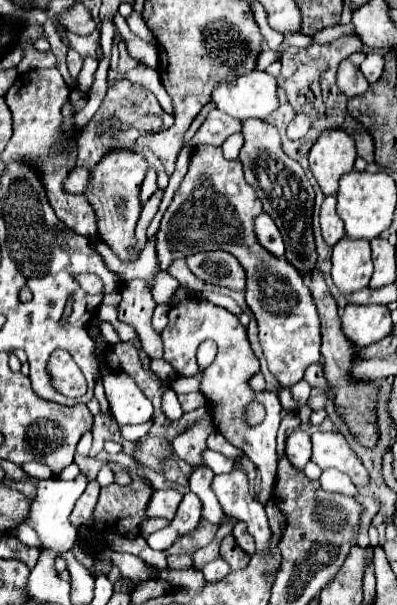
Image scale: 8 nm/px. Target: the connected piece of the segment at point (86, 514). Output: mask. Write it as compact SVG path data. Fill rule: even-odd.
M91 480L87 484L87 490L75 502L75 510L71 512L71 524L73 526L79 526L79 524L89 524L91 526L91 522L93 522L93 508L95 508L99 490L101 490L101 486L99 486L97 480Z

